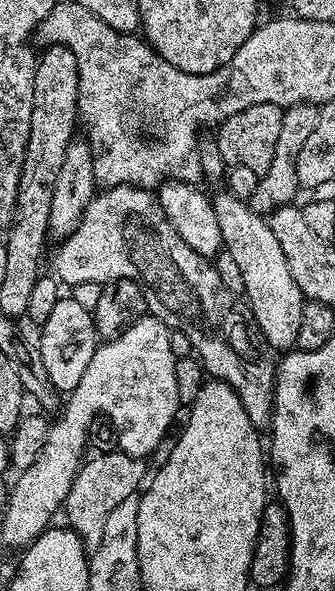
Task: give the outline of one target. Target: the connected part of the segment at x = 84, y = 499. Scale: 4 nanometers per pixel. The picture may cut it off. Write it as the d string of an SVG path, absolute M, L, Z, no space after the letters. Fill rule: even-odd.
M119 451L92 455L89 458L81 469L79 466L75 470L62 509L65 514L68 512L67 524L76 532L78 539L82 539L85 550L91 551L98 547L98 543L102 543L102 534L110 511L114 511L114 507L118 507L122 499L134 495L141 488L145 480L146 465L141 458L131 457Z

